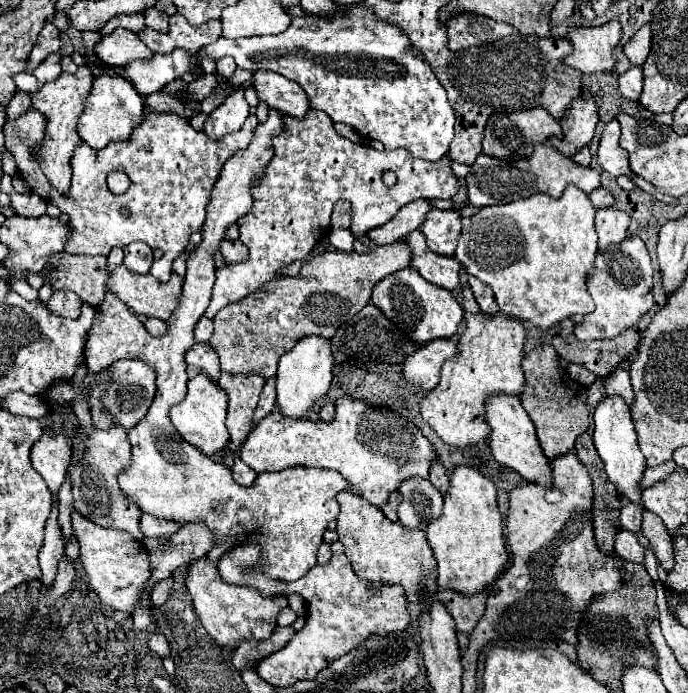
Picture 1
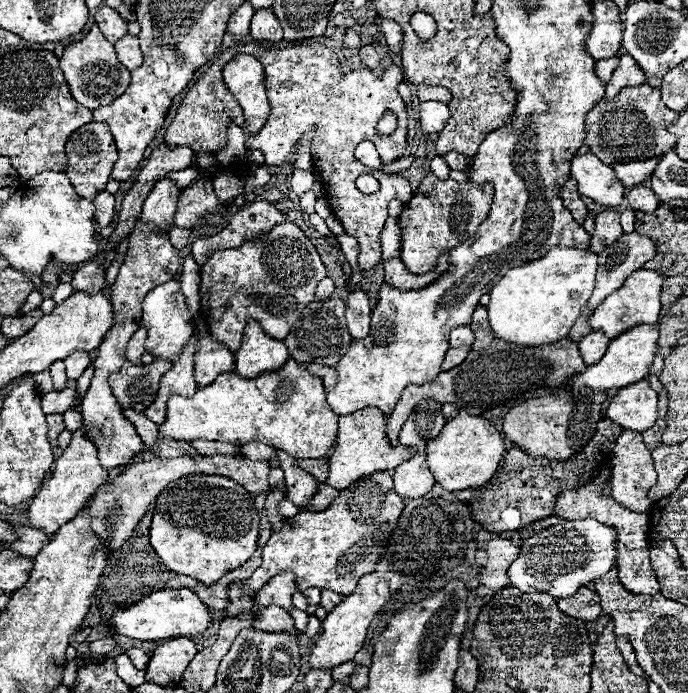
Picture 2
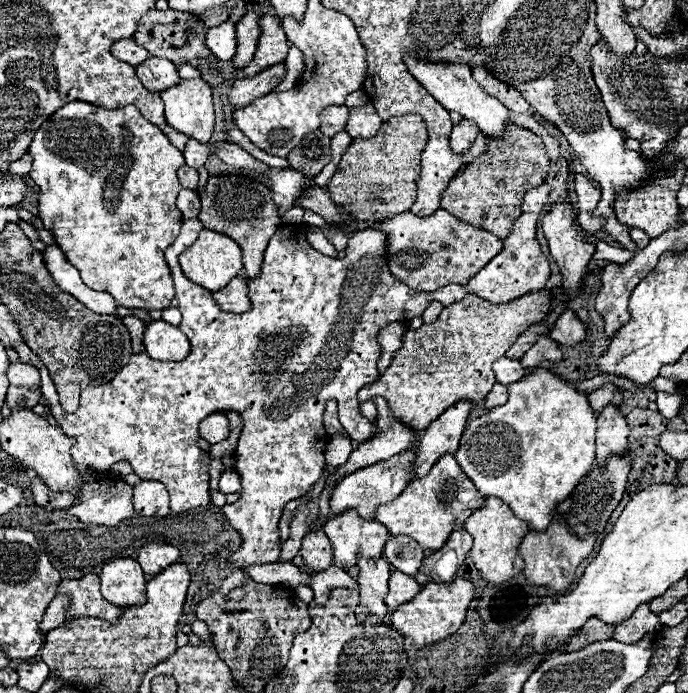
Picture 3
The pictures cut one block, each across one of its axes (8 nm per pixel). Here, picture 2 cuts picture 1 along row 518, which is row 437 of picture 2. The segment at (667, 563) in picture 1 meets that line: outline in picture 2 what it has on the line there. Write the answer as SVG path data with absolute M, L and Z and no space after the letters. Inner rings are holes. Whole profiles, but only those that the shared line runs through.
M666 392L658 394L658 420L652 428L648 428L642 436L644 436L644 444L648 450L654 450L660 446L660 438L662 438L662 432L666 430L666 404L668 404L668 396Z

